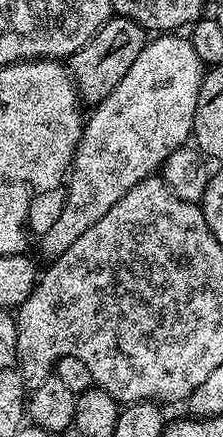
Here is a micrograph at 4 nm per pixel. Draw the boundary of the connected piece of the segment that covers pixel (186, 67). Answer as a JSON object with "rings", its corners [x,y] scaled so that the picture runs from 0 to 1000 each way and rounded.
{"rings":[[[709,80],[659,92],[646,117],[610,126],[610,144],[574,153],[574,172],[520,190],[502,217],[417,243],[408,259],[422,261],[381,270],[368,316],[287,423],[296,453],[278,460],[278,481],[188,542],[188,579],[206,593],[287,584],[610,419],[695,403],[753,355],[857,320],[915,151],[897,126],[861,117],[852,92],[798,82],[816,80]]]}

